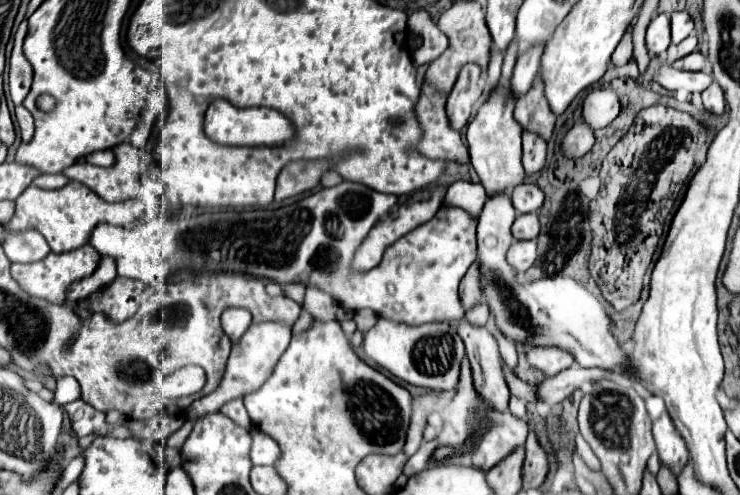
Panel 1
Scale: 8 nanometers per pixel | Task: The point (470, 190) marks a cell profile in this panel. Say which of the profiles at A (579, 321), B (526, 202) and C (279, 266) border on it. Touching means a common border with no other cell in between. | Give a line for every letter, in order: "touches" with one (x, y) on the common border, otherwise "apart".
A: touches (482, 206)
B: apart
C: touches (460, 207)

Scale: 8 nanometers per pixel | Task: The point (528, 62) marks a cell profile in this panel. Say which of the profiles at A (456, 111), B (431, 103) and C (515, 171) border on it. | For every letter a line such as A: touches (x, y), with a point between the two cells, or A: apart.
A: apart
B: apart
C: touches (511, 92)

